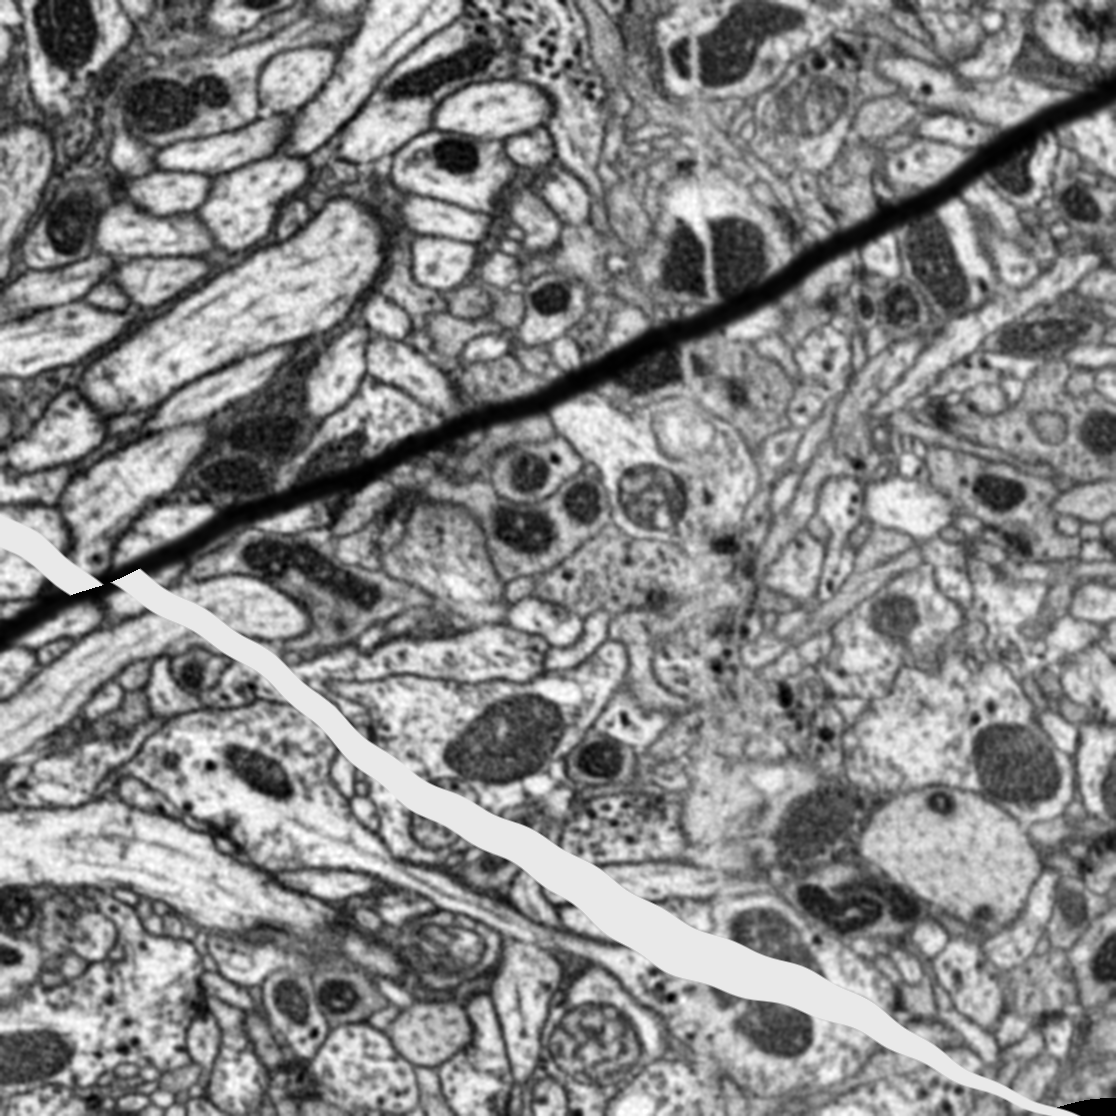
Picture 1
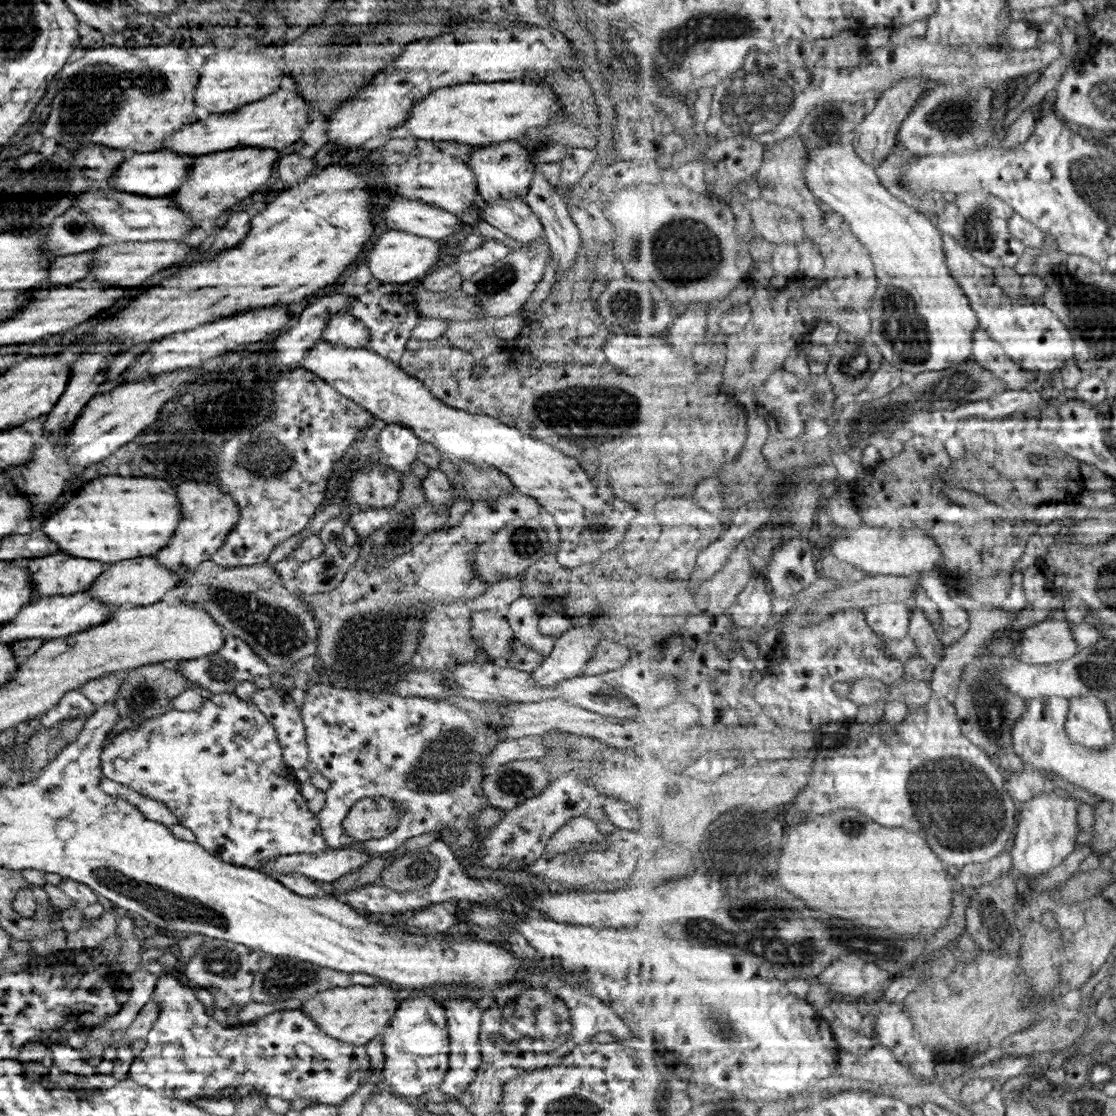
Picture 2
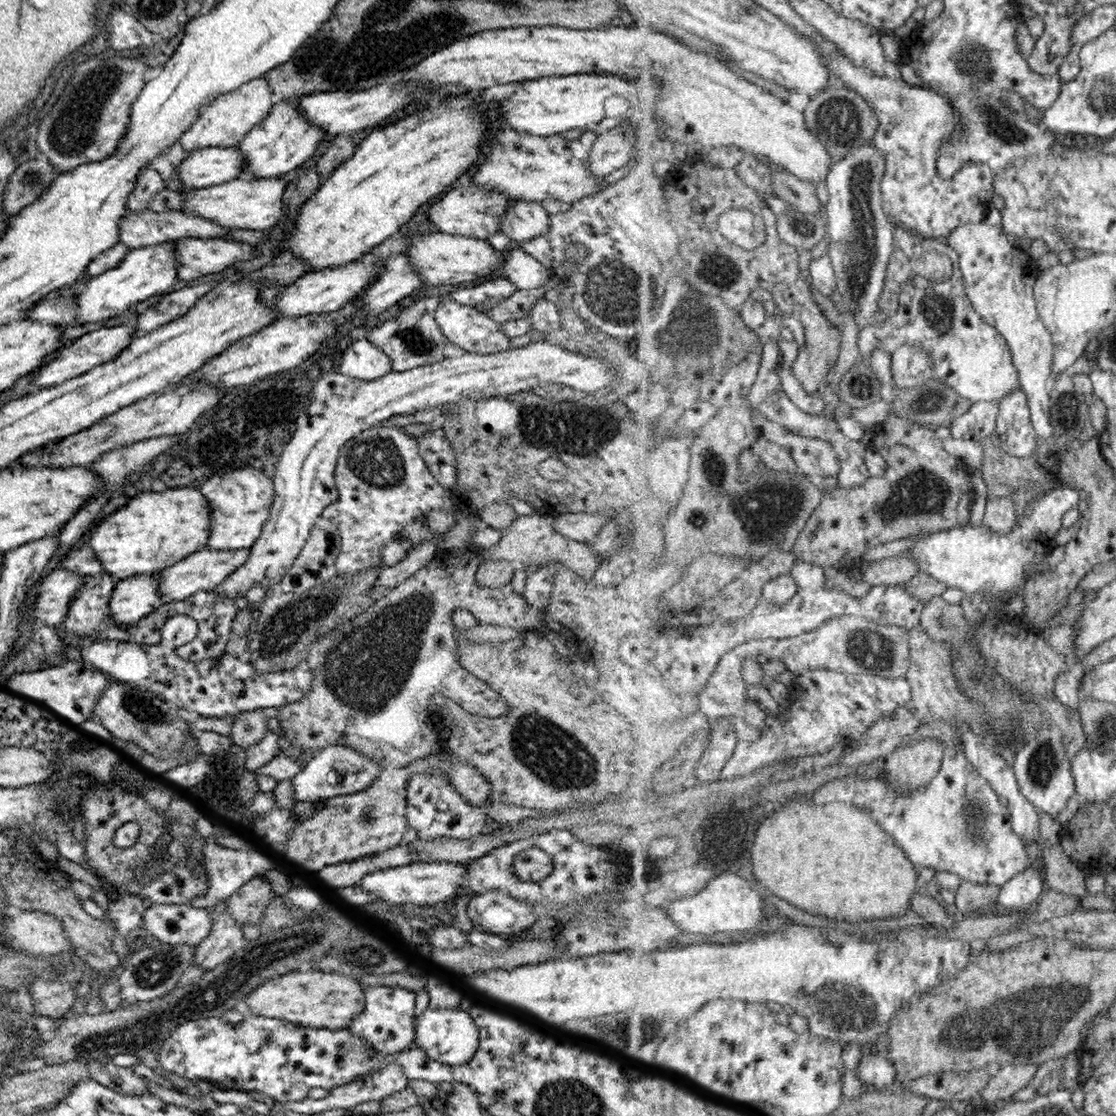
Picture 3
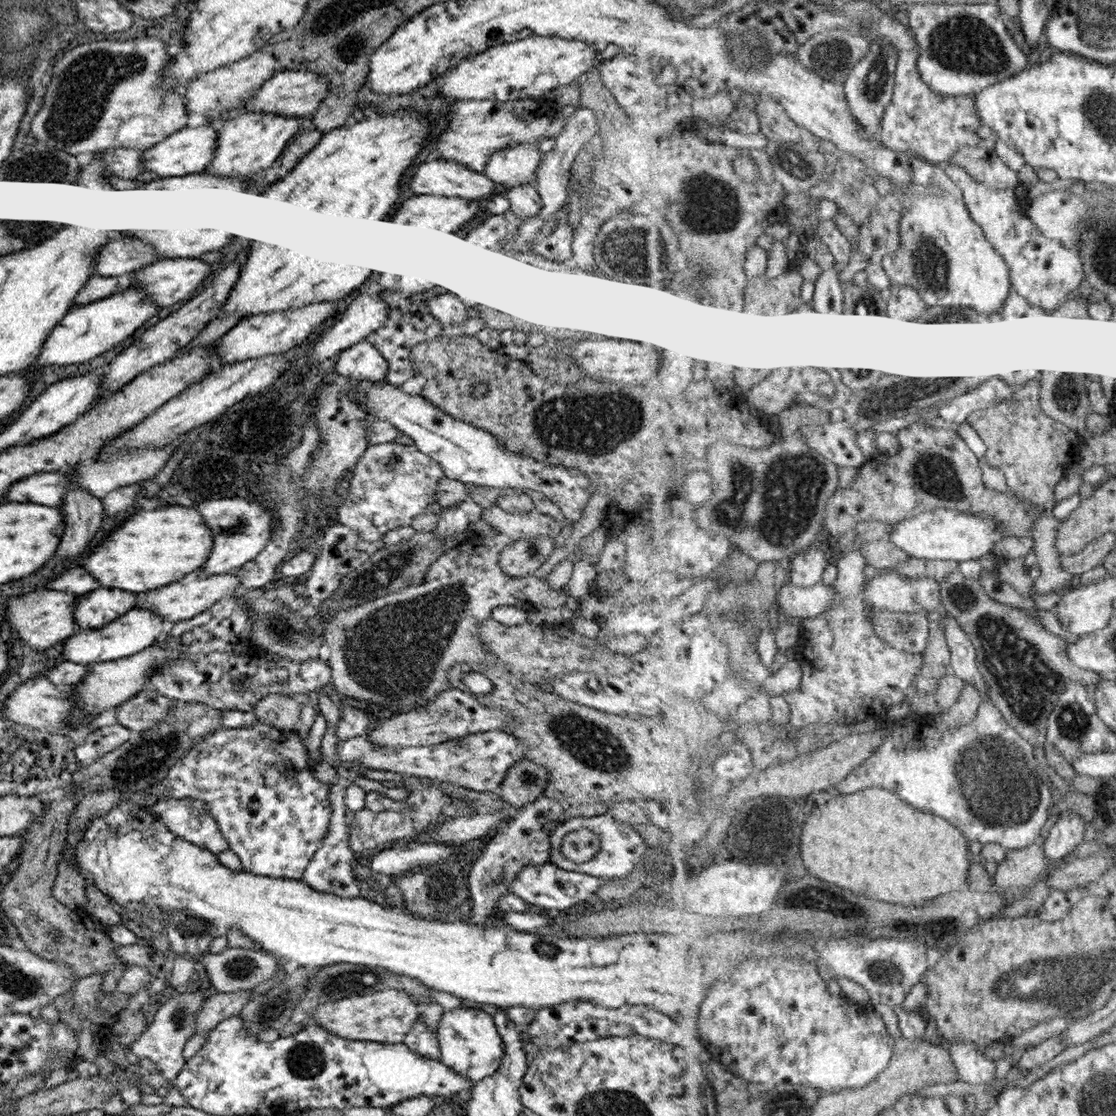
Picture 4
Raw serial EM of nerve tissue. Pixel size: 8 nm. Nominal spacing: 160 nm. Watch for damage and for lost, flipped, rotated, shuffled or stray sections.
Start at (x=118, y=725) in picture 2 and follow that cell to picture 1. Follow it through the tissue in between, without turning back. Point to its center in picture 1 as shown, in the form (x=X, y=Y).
(x=198, y=672)

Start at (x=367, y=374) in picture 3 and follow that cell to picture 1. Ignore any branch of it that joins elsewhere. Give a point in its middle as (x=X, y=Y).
(x=384, y=319)

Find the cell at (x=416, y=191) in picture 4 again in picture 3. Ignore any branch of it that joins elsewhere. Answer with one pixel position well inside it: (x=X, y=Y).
(x=468, y=211)

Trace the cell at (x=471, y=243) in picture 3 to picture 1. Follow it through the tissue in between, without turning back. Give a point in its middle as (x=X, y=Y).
(x=436, y=264)

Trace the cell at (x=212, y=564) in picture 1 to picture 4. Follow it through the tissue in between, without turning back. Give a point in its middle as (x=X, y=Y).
(x=275, y=629)

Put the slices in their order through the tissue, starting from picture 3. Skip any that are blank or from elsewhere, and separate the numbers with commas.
3, 4, 2, 1

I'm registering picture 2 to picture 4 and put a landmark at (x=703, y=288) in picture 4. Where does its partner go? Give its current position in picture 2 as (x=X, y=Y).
(x=693, y=341)

